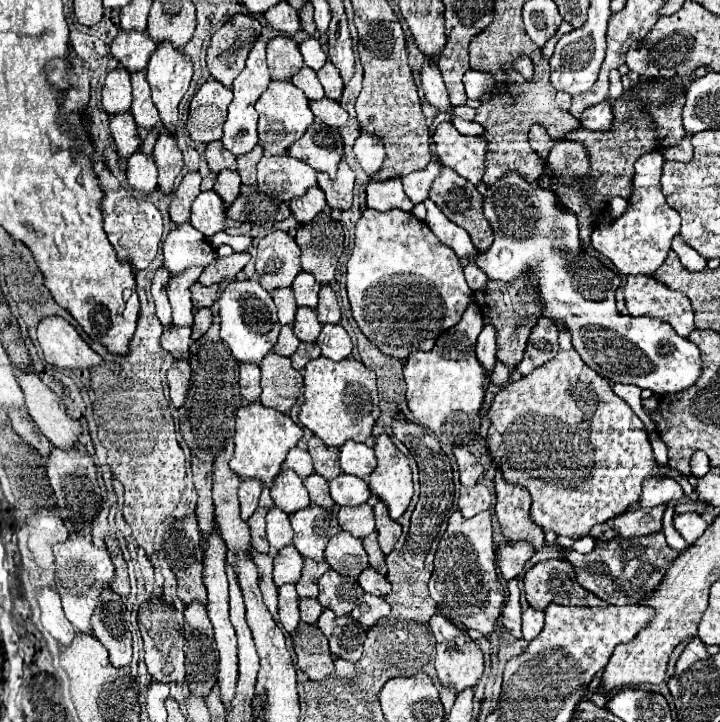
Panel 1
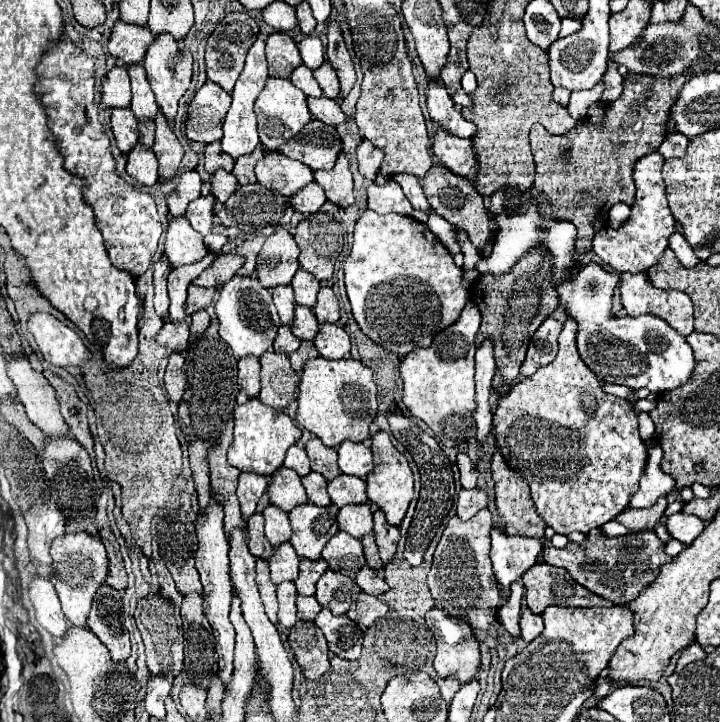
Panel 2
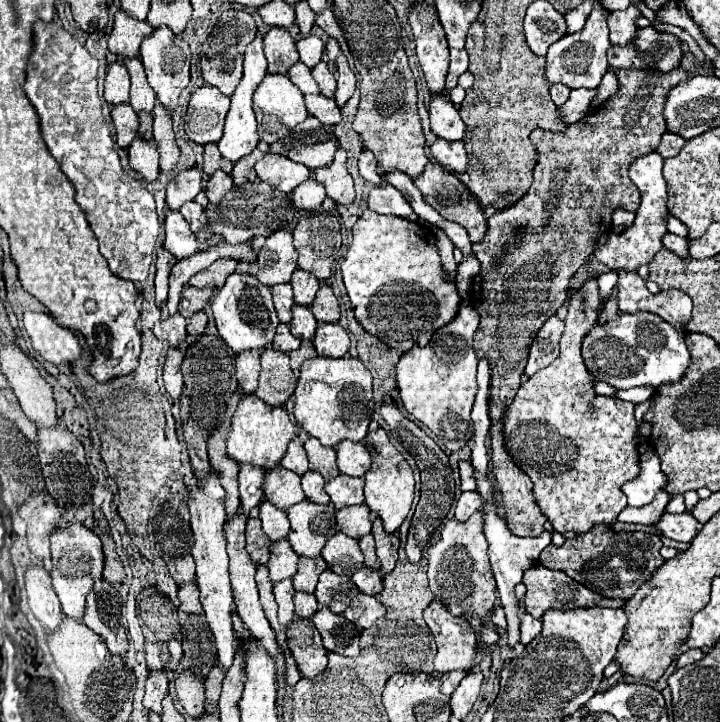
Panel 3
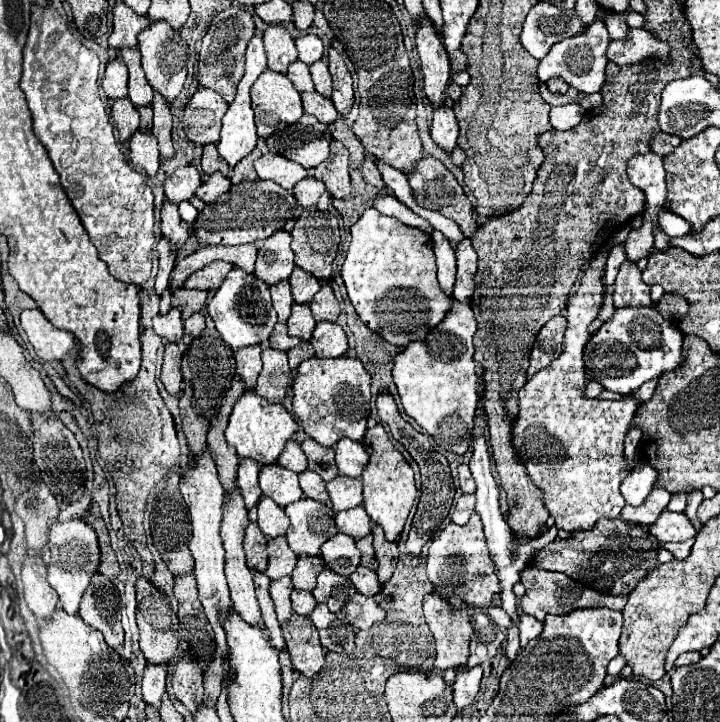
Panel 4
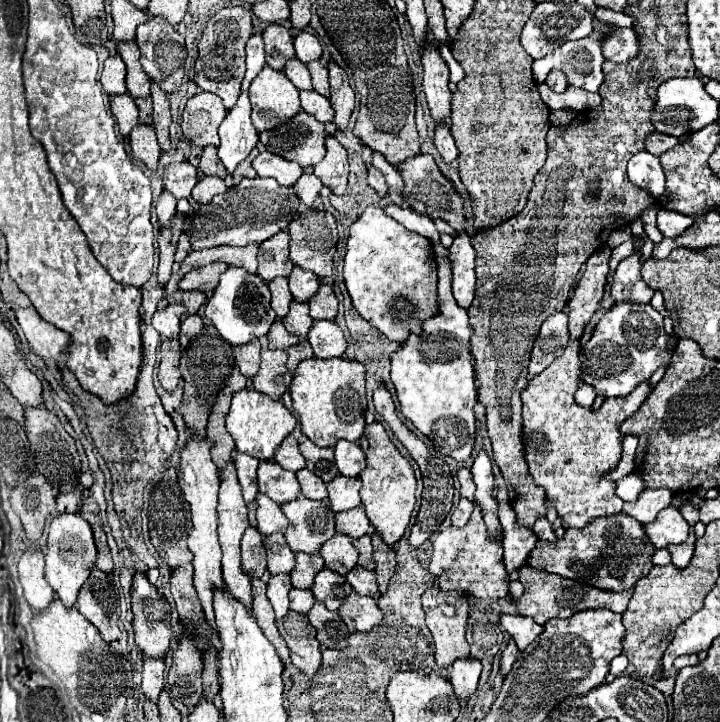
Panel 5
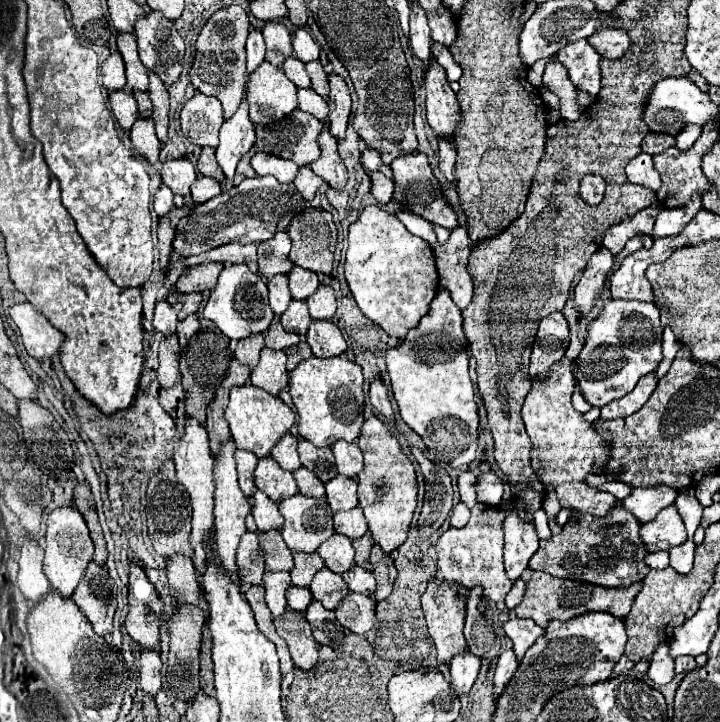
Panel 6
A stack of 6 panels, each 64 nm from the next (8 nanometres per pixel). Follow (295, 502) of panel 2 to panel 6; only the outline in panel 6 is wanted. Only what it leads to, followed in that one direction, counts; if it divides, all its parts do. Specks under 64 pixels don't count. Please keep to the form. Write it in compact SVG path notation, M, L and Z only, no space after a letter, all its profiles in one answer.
M262 458L256 466L254 476L256 476L254 482L256 482L258 490L262 490L274 502L280 502L286 496L298 494L294 474L288 470L282 470L278 466L278 462L274 462L272 458Z

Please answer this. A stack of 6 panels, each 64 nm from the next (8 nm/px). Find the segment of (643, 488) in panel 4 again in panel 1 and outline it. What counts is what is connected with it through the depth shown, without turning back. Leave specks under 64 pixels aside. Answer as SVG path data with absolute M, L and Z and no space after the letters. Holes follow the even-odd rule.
M652 432L650 434L650 442L652 442L652 448L654 448L654 458L658 464L666 464L668 462L668 448L666 444L660 440L660 434L658 432ZM668 476L662 480L646 480L642 486L644 492L640 496L640 506L658 506L668 504L670 500L678 502L680 498L686 498L682 486Z

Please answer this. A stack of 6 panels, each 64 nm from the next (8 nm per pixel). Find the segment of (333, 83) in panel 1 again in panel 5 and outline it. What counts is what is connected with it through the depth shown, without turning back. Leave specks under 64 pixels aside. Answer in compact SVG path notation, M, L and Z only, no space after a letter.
M320 60L316 62L310 62L308 64L308 70L312 74L312 84L314 84L314 90L320 92L322 96L330 96L330 82L328 82L328 68L320 64Z

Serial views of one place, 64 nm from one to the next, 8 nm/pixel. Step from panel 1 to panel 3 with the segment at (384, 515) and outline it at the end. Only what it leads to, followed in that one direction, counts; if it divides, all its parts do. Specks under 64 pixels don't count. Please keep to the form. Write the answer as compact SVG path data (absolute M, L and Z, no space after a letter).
M374 520L374 528L372 528L372 536L376 540L376 554L382 562L382 574L392 572L396 560L398 560L398 534L394 532L392 536L388 536L388 532L384 532L384 526L380 524L380 520Z

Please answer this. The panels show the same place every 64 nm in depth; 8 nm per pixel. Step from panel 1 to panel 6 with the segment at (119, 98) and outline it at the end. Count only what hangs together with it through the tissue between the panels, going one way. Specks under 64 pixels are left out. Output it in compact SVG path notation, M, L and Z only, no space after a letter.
M118 52L110 54L106 62L102 64L102 82L108 92L124 90L126 88L126 76L124 76L124 62Z

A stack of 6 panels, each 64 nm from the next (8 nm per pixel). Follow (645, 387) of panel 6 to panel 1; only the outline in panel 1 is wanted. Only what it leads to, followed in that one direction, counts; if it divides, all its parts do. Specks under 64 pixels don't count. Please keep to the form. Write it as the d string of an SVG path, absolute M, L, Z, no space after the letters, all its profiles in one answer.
M560 330L558 354L520 378L502 388L490 408L490 430L488 430L488 460L496 460L502 476L508 484L524 486L532 496L530 518L542 530L552 530L558 536L582 536L596 524L604 524L630 506L638 504L642 482L650 478L664 478L660 466L656 464L648 432L644 422L634 414L634 410L612 392L610 382L598 372L582 362L578 352L570 342L570 332Z

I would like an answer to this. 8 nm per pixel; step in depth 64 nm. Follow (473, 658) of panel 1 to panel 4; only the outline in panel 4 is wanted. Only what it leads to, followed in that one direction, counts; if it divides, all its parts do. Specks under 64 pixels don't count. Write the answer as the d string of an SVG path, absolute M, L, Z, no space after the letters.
M428 594L424 598L424 616L436 640L438 656L434 666L442 672L448 668L462 668L468 662L470 638L474 636L468 610L454 610L440 596Z

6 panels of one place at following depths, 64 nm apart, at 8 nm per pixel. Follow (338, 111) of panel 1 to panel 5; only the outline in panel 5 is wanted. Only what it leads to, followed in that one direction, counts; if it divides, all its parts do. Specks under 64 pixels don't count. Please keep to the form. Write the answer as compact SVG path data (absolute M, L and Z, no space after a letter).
M310 90L310 92L300 92L300 104L302 104L302 110L312 114L318 122L332 122L332 116L334 116L334 110L330 106L330 100L324 98L322 94L318 94L316 90Z

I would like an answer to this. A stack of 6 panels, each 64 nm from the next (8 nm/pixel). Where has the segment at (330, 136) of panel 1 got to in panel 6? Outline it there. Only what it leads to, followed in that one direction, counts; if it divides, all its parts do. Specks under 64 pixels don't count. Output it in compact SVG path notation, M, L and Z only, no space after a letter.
M294 110L280 122L256 126L256 146L262 152L292 160L298 166L306 166L320 158L318 136L322 130L322 122L312 114Z

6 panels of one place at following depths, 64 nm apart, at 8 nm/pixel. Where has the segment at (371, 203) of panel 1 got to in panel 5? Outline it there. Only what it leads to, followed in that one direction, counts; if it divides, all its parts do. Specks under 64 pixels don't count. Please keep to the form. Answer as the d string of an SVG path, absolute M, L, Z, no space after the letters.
M388 204L388 206L384 206L384 214L392 216L392 218L398 220L404 228L408 228L408 230L412 230L412 232L418 232L418 234L426 236L426 238L432 240L432 242L436 242L436 238L440 236L438 230L434 228L434 222L432 222L428 216L418 214L418 212L412 210L412 208L402 208L402 206L396 206L396 204Z

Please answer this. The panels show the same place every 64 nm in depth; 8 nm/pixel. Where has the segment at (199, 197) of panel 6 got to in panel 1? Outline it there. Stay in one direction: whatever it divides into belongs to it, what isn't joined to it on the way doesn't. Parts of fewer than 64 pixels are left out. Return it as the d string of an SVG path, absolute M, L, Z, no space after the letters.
M222 170L216 178L216 184L214 184L214 190L220 194L220 198L226 202L226 204L232 204L232 200L236 200L236 196L240 194L240 174L236 170Z

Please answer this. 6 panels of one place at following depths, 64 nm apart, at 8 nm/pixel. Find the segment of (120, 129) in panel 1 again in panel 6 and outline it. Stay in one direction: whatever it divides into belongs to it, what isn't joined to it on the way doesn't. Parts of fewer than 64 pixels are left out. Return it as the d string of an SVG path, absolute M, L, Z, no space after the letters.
M130 90L112 92L110 94L110 106L112 106L112 114L118 120L120 128L128 132L138 118L138 106L136 106L132 92Z

